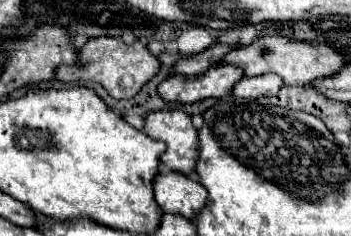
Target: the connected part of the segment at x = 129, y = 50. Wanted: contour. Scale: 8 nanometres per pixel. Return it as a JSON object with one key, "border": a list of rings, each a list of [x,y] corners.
{"border":[[[95,37],[89,39],[79,49],[79,61],[75,65],[63,65],[55,69],[55,79],[61,83],[75,83],[75,81],[97,81],[101,83],[111,97],[115,99],[129,99],[137,95],[137,91],[159,71],[159,61],[149,53],[147,45],[135,41],[131,45],[123,43],[115,37]]]}

